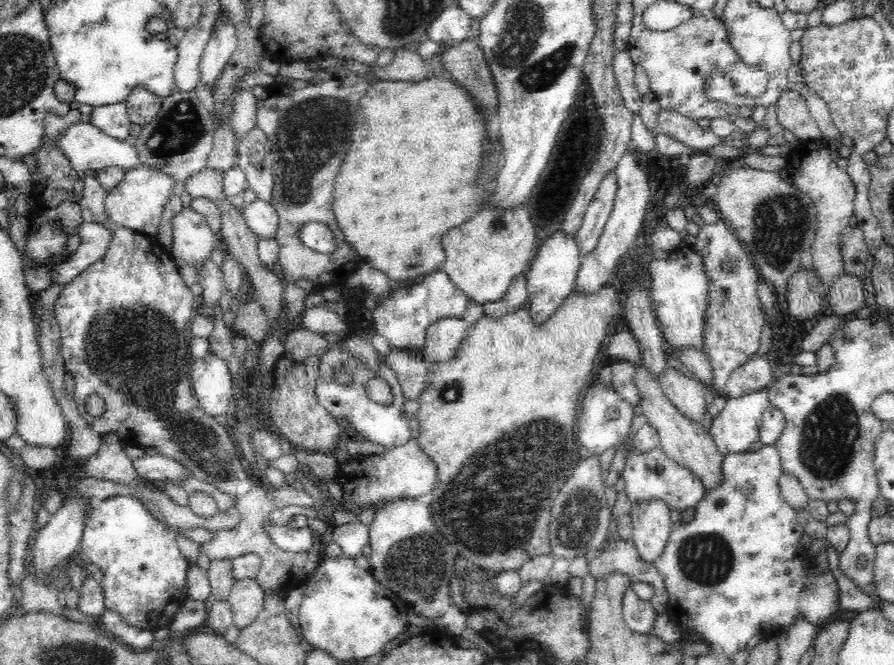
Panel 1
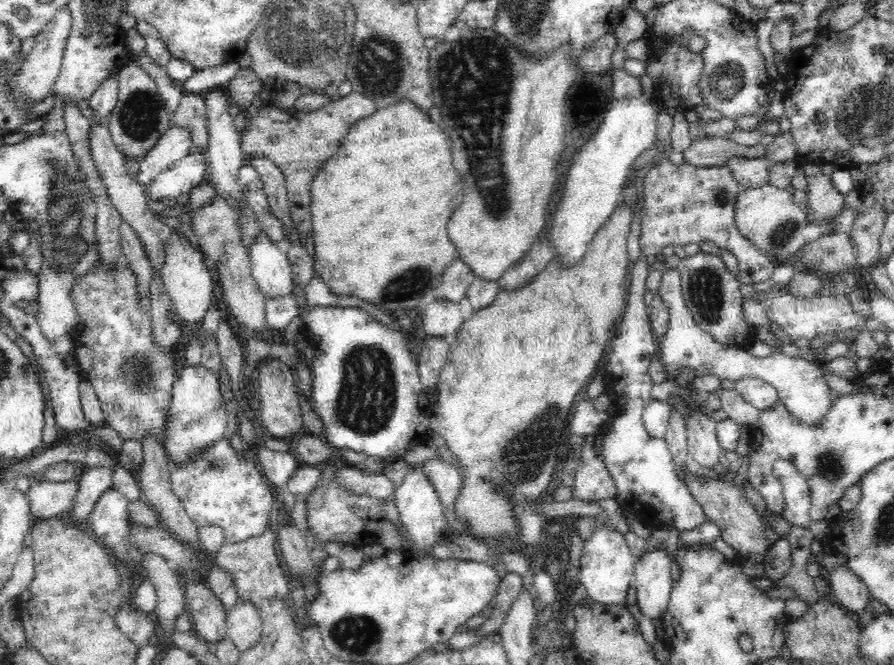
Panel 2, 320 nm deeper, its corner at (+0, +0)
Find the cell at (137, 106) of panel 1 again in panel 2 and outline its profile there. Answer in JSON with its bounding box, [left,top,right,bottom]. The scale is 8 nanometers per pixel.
[107,61,172,162]

